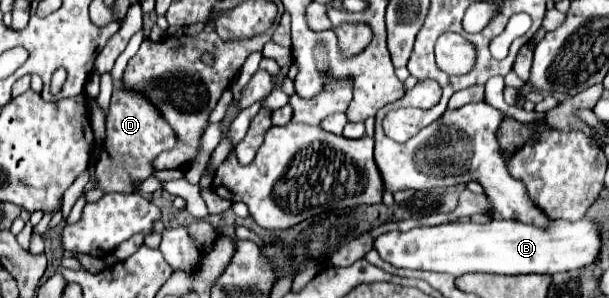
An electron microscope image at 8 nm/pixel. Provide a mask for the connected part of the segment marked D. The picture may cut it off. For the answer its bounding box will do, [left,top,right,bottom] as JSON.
[94,85,176,193]

